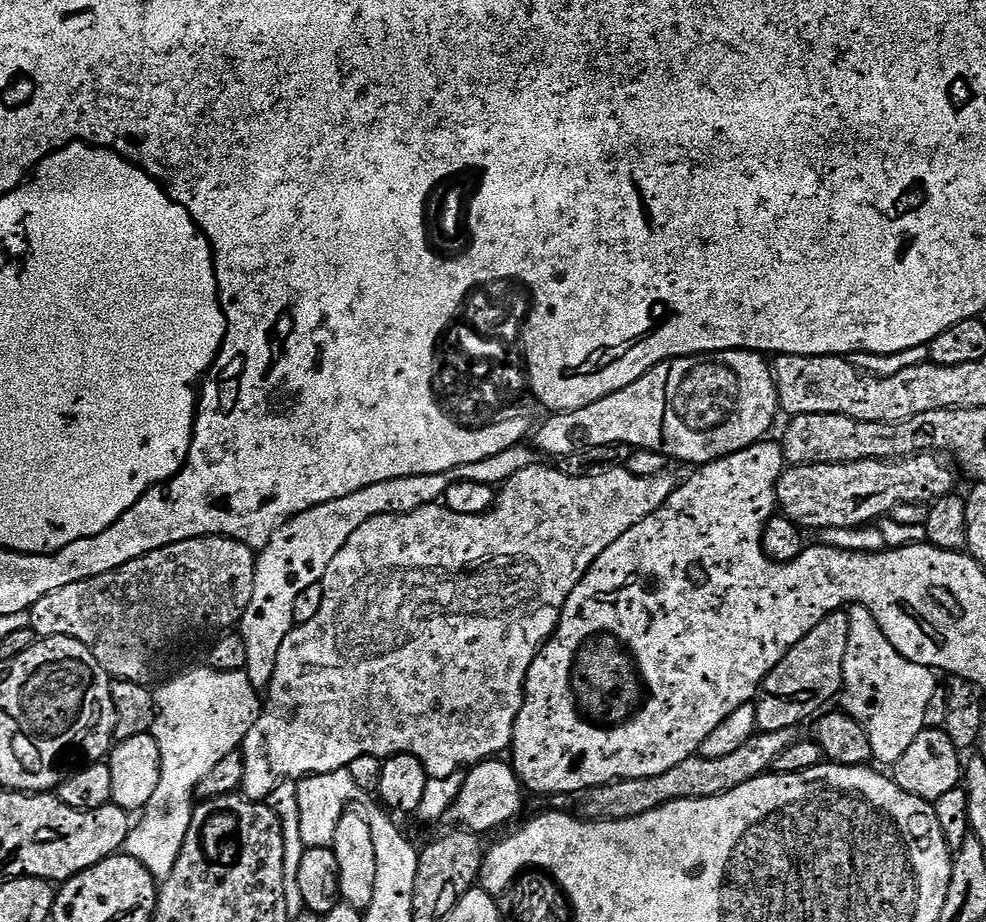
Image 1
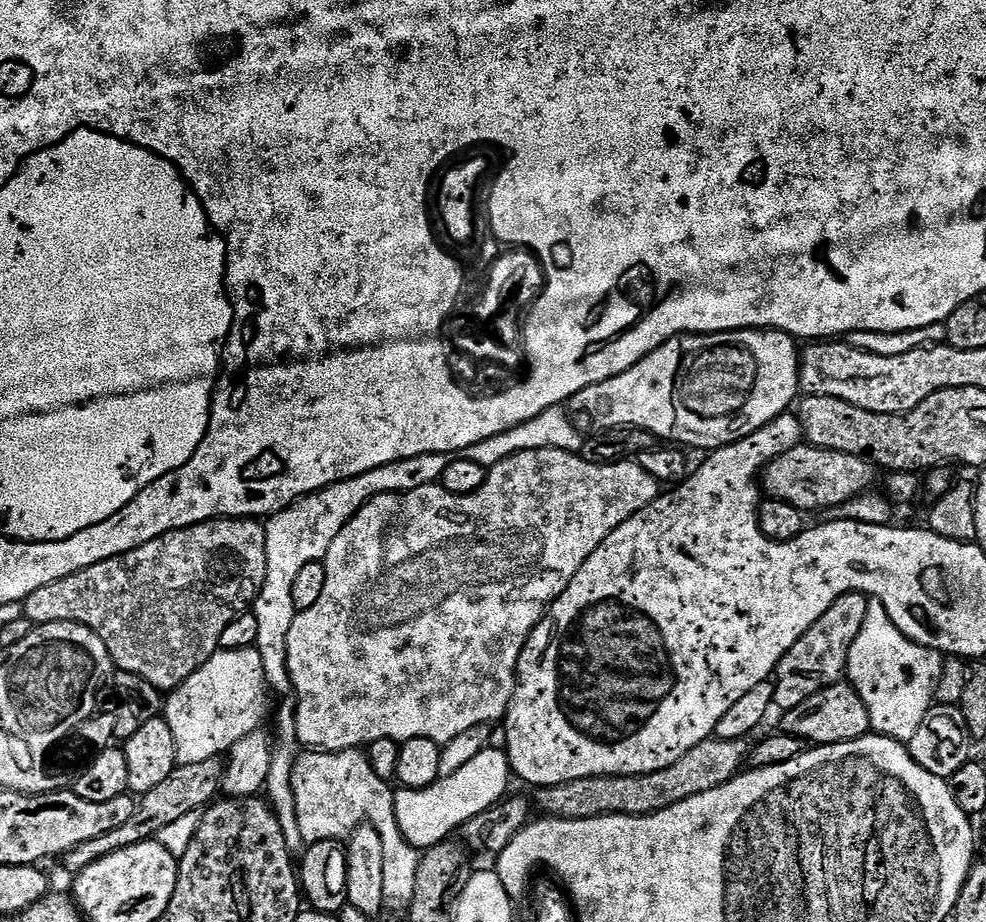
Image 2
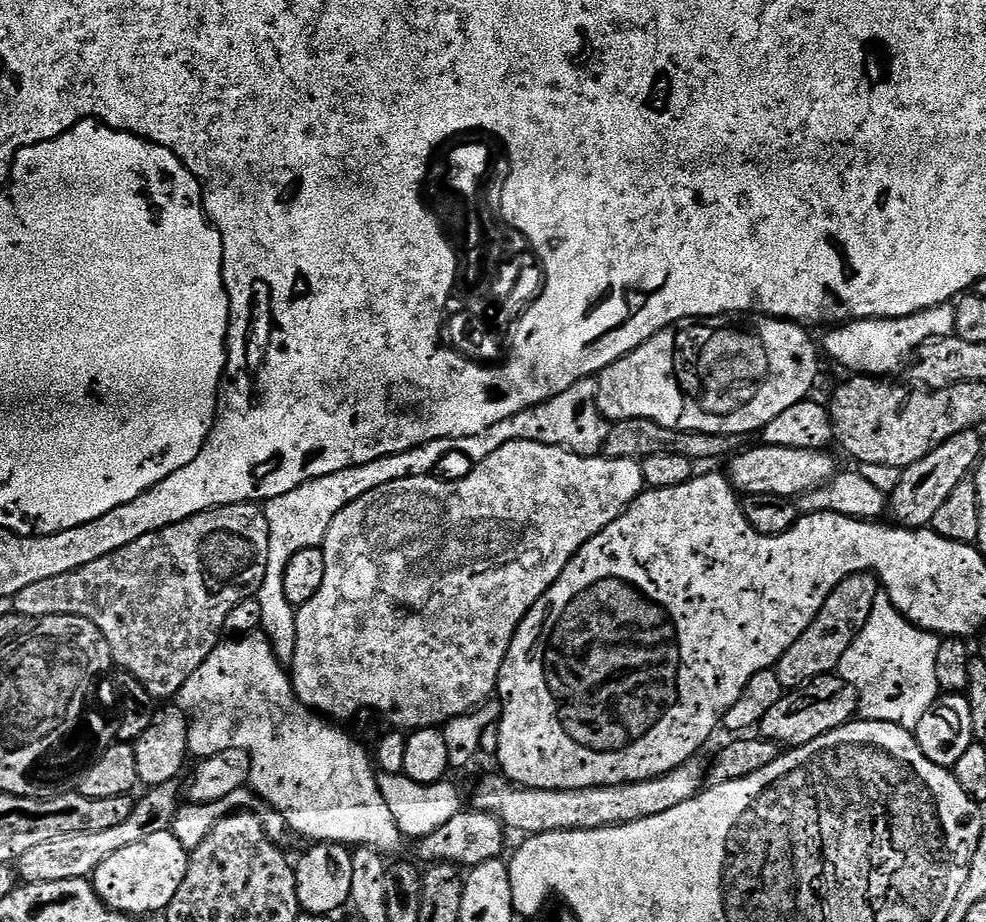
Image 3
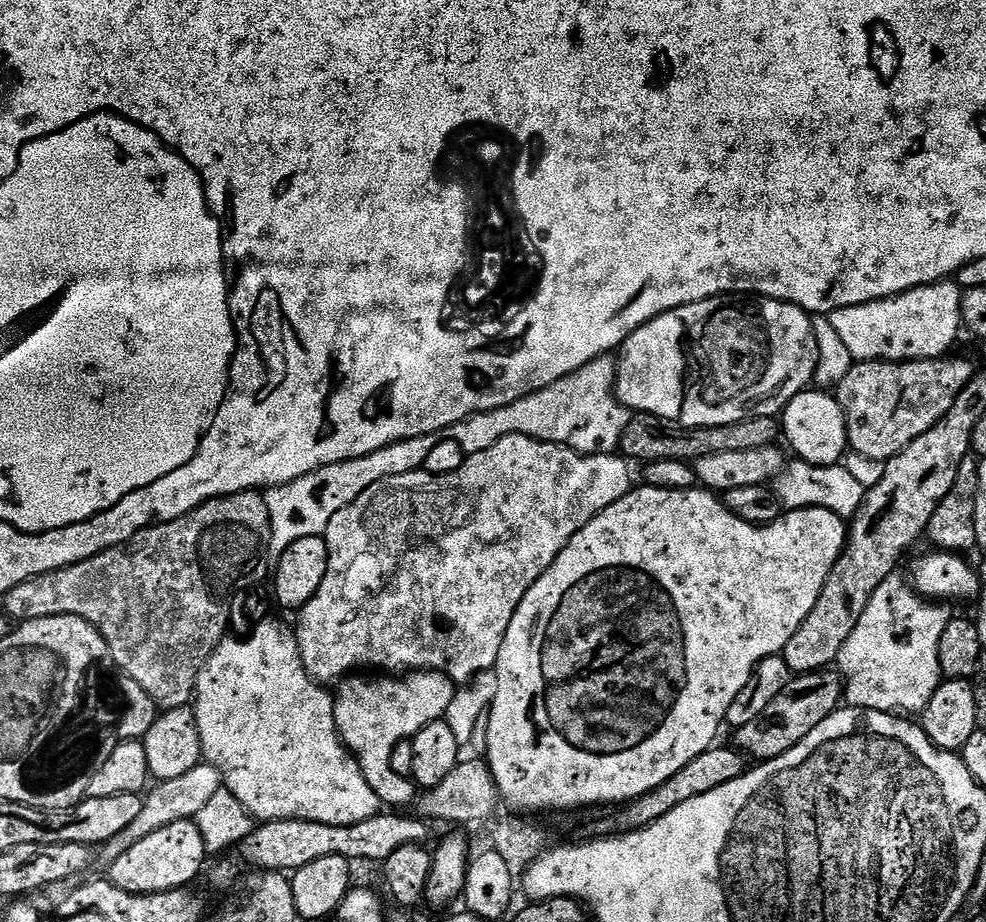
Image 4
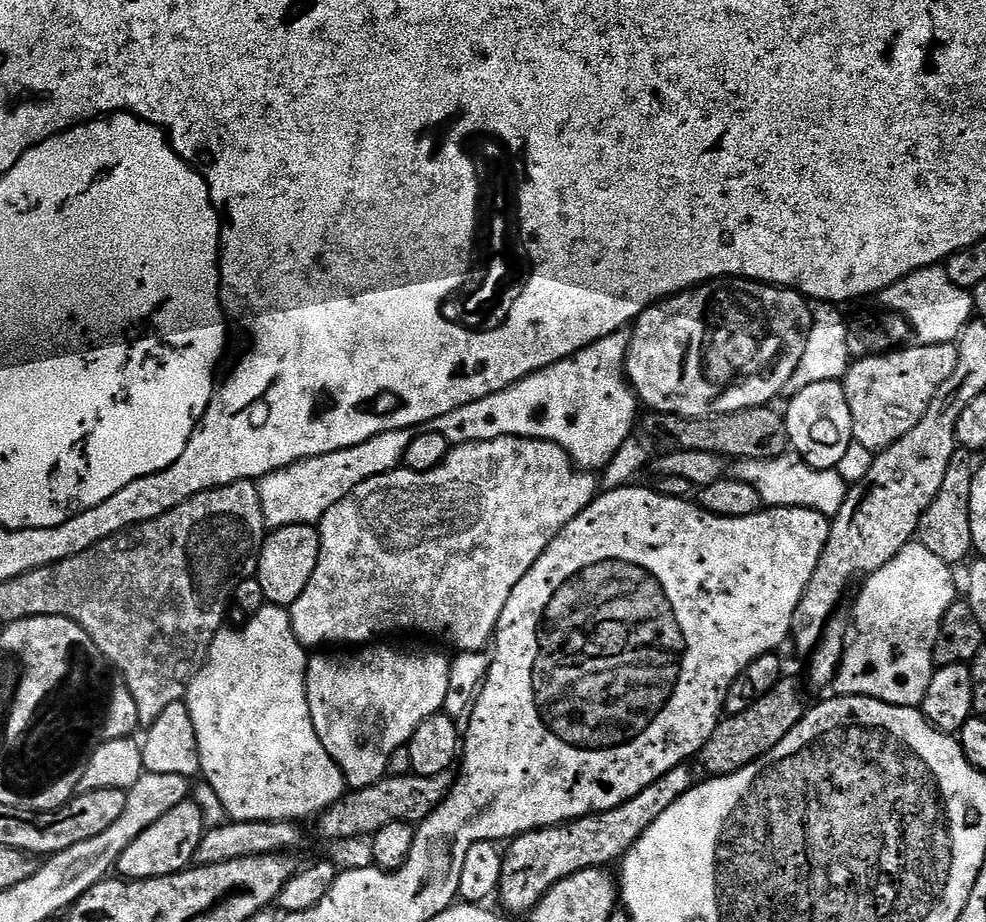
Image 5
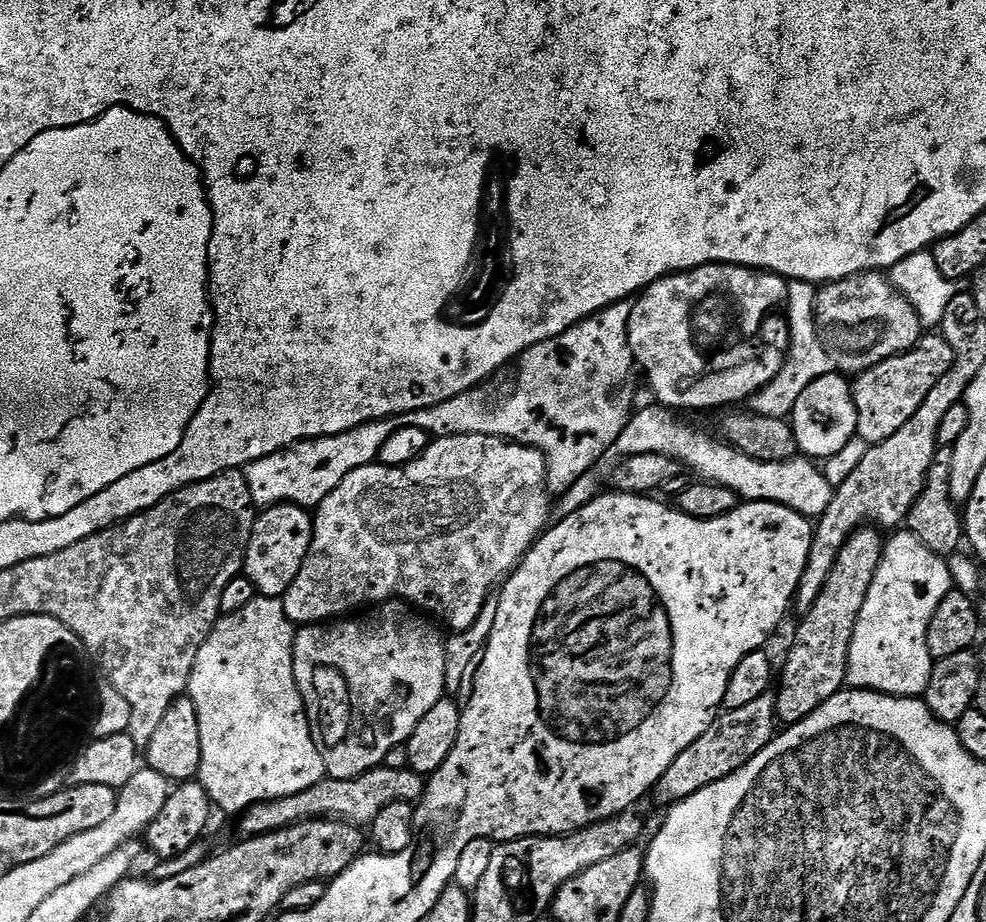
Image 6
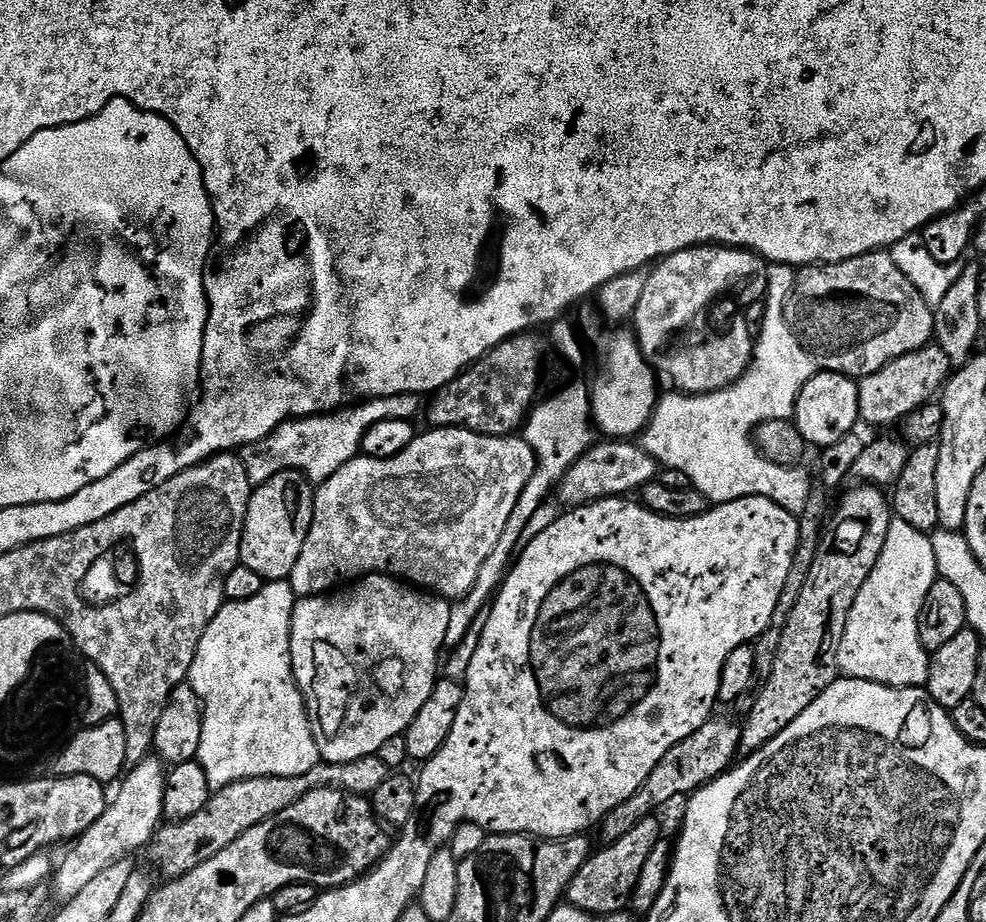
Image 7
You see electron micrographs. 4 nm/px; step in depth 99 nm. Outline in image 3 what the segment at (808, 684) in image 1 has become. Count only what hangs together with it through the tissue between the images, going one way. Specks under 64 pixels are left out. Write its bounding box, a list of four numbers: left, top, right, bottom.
[774,572,880,690]

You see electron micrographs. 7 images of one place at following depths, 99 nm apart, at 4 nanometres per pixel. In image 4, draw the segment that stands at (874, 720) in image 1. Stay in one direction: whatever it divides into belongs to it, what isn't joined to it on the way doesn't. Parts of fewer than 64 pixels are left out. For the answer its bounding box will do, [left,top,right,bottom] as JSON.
[838,574,952,714]

